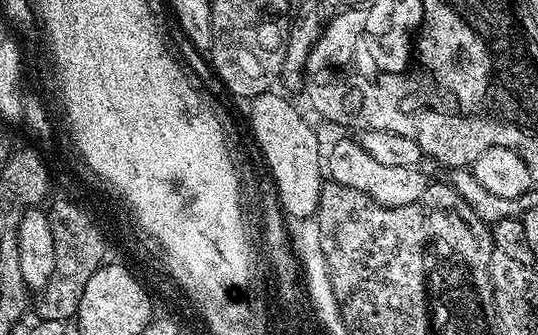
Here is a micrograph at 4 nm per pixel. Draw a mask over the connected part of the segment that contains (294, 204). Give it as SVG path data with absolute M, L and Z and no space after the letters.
M307 118L301 123L301 131L305 131L305 135L285 135L285 131L281 131L281 135L251 137L255 146L261 150L262 157L265 158L265 167L269 170L266 172L279 193L281 209L293 221L316 216L323 182L323 147L321 151L316 127Z

